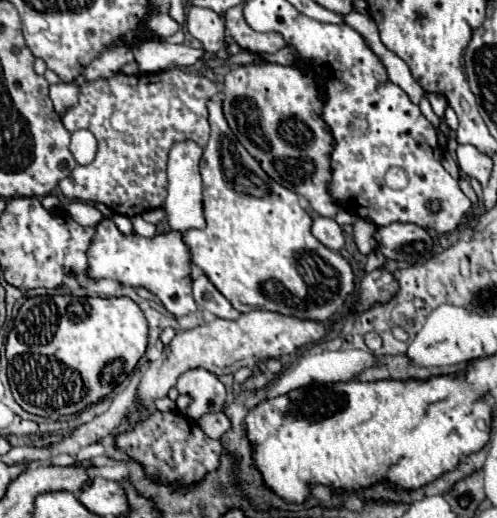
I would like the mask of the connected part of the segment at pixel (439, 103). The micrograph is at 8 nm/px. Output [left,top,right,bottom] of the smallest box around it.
[424,92,448,118]

